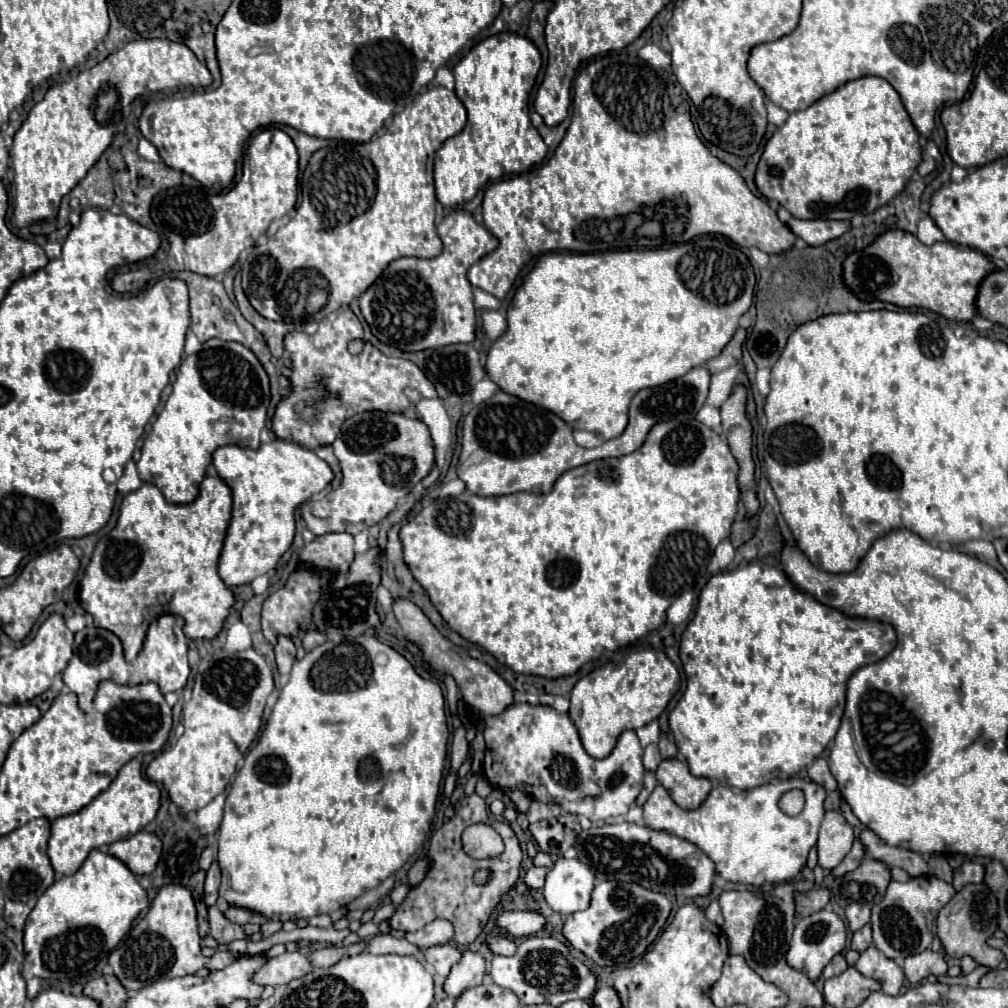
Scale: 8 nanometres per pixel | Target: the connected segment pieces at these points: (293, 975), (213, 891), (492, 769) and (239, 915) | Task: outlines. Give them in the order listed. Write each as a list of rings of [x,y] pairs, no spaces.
[[[284,952],[276,958],[268,958],[264,966],[254,974],[254,982],[260,986],[288,984],[290,980],[302,978],[312,970],[308,956],[300,952]]]
[[[214,862],[210,866],[210,870],[206,872],[206,882],[204,882],[204,902],[206,902],[206,906],[214,906],[216,904],[218,890],[220,890],[220,868]]]
[[[514,702],[498,716],[480,716],[482,732],[486,742],[484,752],[484,774],[494,788],[500,790],[520,790],[540,802],[556,802],[570,814],[582,814],[590,822],[604,822],[608,818],[624,816],[636,801],[636,796],[643,788],[644,766],[642,763],[643,747],[638,742],[634,730],[620,734],[616,748],[604,760],[596,760],[586,754],[582,748],[578,730],[568,714],[560,714],[550,706]]]
[[[228,908],[228,910],[224,912],[224,916],[226,916],[230,922],[240,924],[240,926],[244,926],[244,924],[248,924],[248,922],[254,922],[254,924],[264,924],[264,922],[266,922],[266,918],[264,918],[262,914],[250,912],[250,910],[246,910],[246,908]]]

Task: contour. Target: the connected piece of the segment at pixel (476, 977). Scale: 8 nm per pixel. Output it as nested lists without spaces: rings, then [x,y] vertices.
[[[466,950],[462,954],[462,960],[458,960],[458,964],[454,964],[454,968],[450,970],[450,974],[446,976],[444,992],[448,996],[456,998],[466,988],[482,984],[484,974],[486,974],[486,960],[480,954]]]

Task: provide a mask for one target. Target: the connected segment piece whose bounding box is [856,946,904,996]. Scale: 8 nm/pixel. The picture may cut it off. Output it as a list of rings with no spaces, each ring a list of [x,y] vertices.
[[[874,946],[866,948],[858,962],[856,962],[856,970],[862,972],[868,978],[874,978],[882,984],[882,992],[896,996],[904,984],[904,972],[896,966],[894,960],[882,956],[882,952],[878,952]]]

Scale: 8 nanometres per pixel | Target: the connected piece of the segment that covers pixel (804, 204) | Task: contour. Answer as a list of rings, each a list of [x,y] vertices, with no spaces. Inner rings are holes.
[[[864,76],[826,94],[810,108],[792,112],[766,142],[754,182],[764,198],[782,204],[794,218],[850,220],[856,214],[874,212],[904,190],[920,160],[920,134],[916,132],[898,92],[884,78]]]

